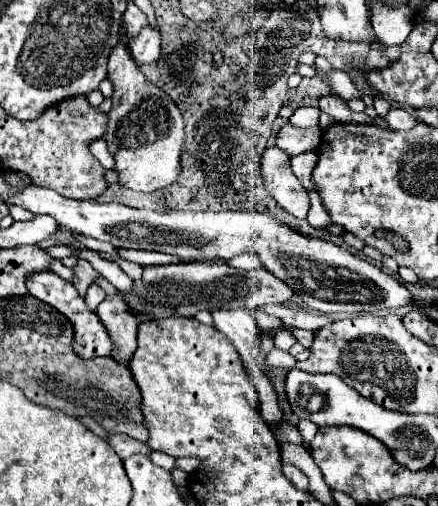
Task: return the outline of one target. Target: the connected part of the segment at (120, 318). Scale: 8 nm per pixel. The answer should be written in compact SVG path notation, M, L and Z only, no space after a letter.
M100 276L96 284L100 284L106 290L106 300L98 306L98 316L106 326L108 336L114 344L114 350L110 352L110 356L120 364L128 364L132 354L136 352L138 320L126 310L126 304L118 296L118 290L106 278Z

